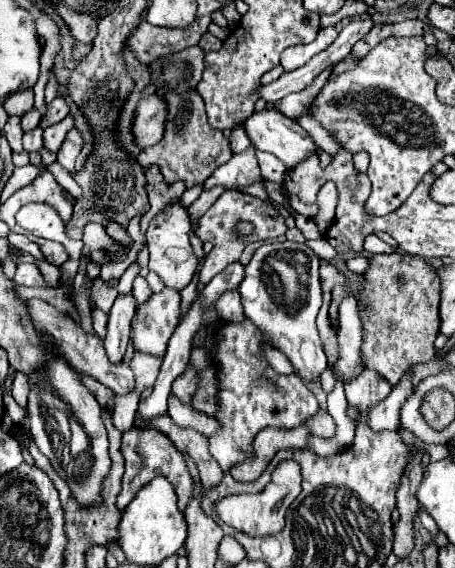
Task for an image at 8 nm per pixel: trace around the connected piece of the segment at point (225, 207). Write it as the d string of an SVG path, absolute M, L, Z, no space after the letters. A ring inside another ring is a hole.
M223 192L217 202L201 216L199 220L199 228L197 228L197 236L203 242L211 242L213 250L209 252L209 256L205 256L205 262L201 266L201 284L207 284L213 276L217 276L223 268L227 268L227 260L239 260L241 258L241 250L245 244L249 242L257 242L257 240L271 240L277 236L283 236L287 230L283 216L277 212L277 208L261 198L255 198L251 194L243 194L243 192ZM239 220L247 220L255 224L255 230L249 236L237 236L235 224Z

